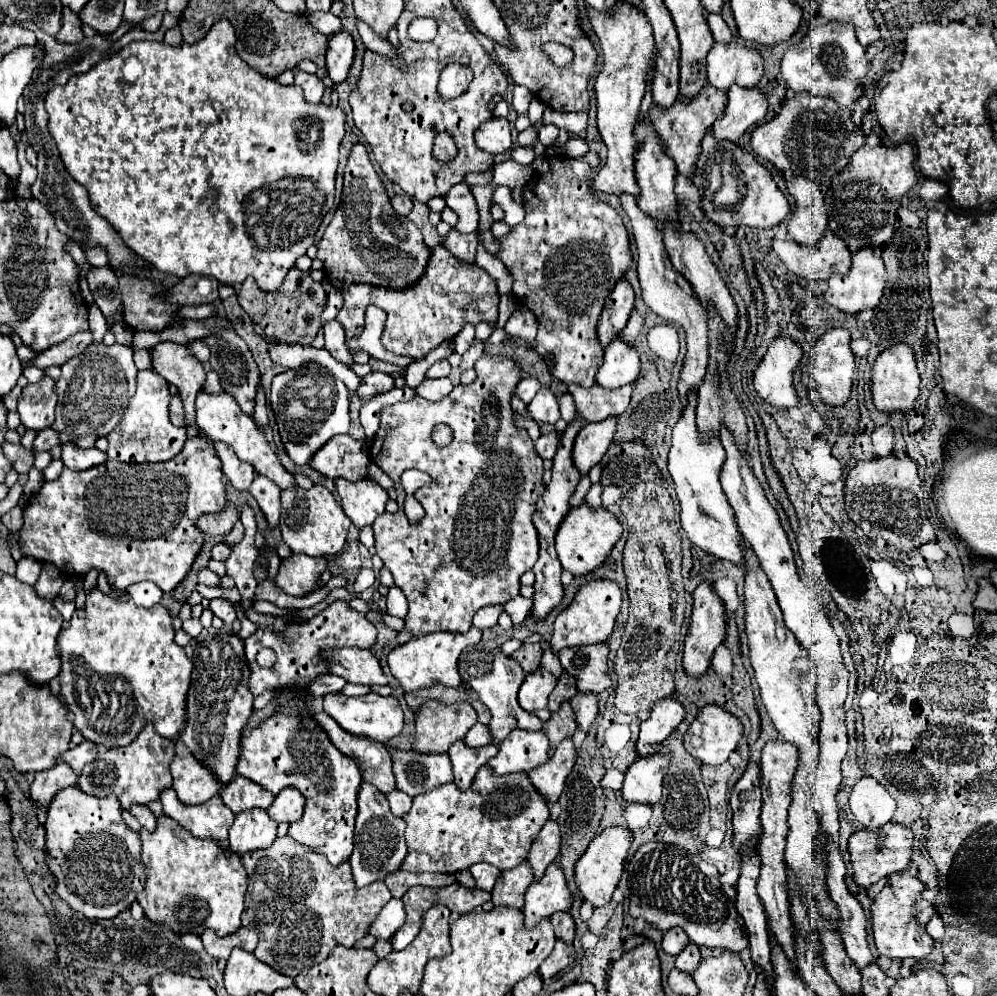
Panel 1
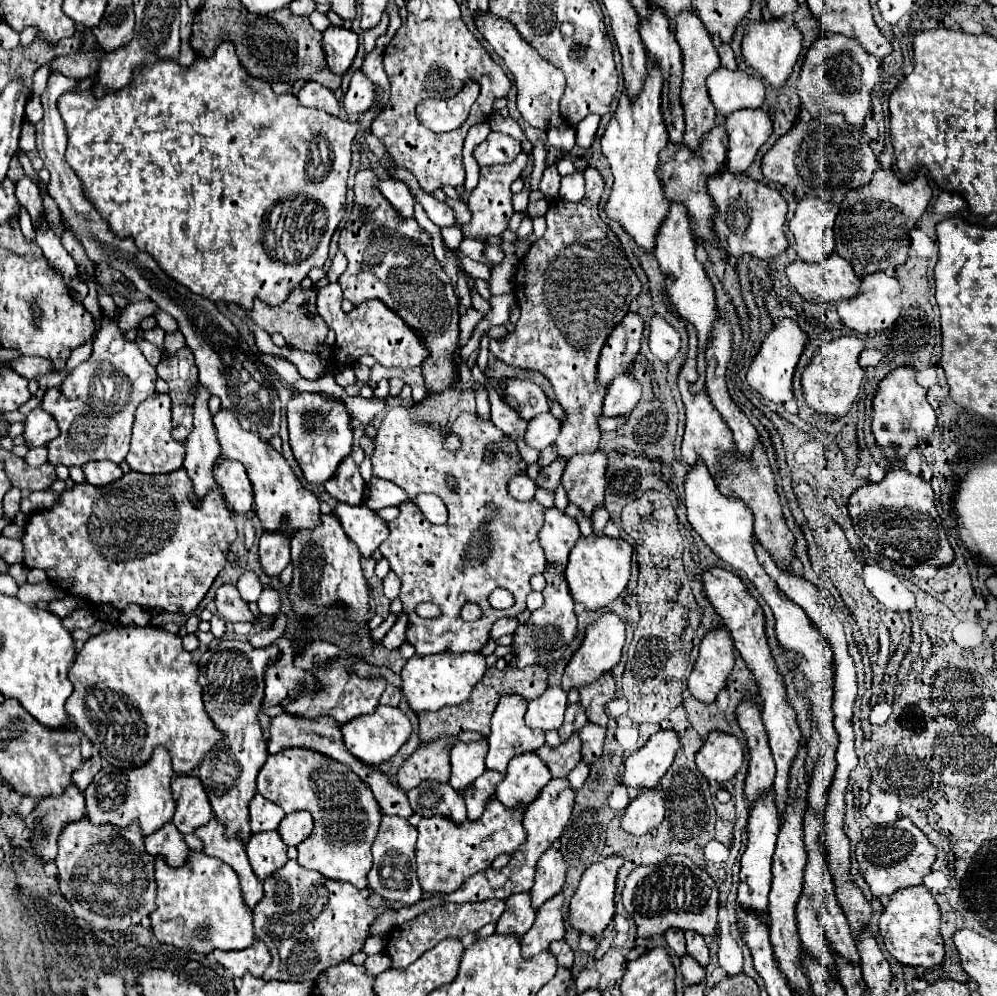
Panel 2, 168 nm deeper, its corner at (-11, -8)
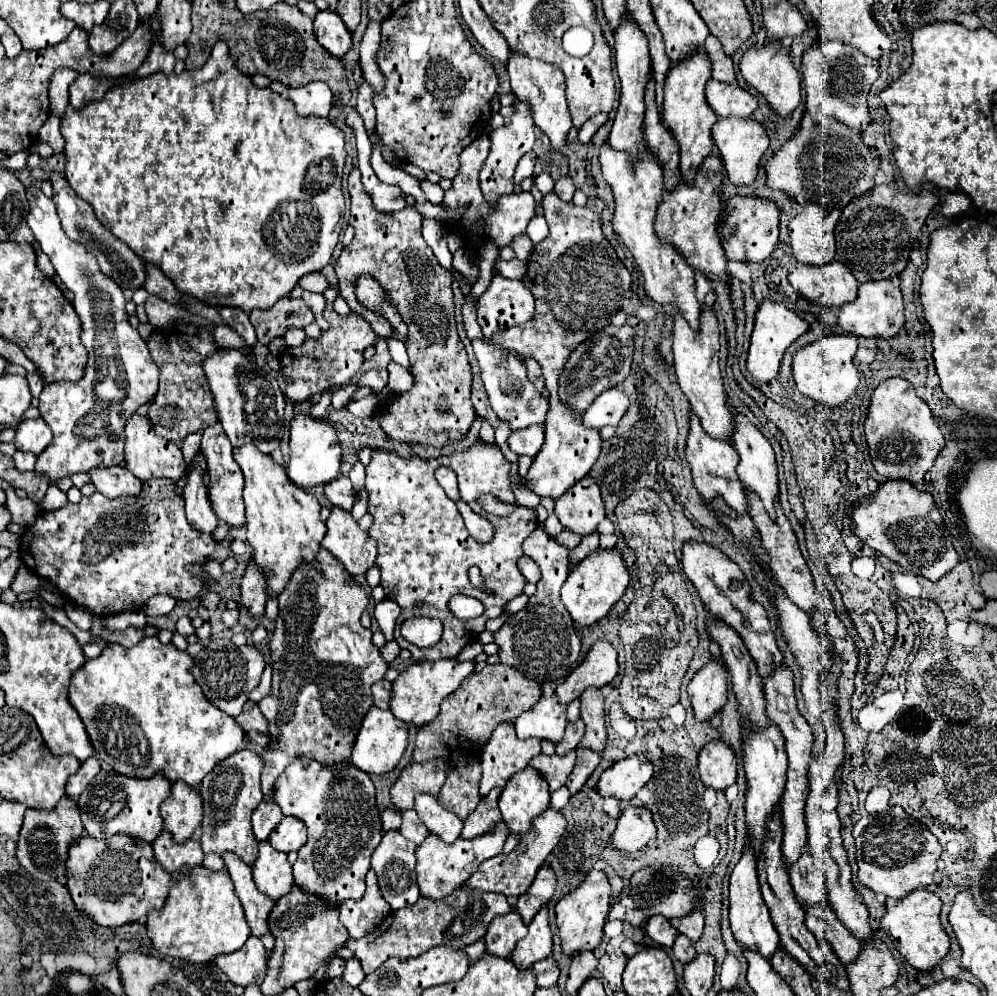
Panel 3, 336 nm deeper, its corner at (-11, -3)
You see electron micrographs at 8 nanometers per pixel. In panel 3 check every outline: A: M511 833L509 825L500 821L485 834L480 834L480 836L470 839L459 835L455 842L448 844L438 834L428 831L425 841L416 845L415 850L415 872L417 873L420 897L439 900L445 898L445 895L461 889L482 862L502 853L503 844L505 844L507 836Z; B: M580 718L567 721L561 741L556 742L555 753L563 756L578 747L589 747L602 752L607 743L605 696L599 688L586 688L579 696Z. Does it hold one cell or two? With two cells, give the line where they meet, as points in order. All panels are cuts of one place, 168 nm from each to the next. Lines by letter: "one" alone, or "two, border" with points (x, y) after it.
A: one
B: two, border (580, 716), (584, 724), (584, 734), (578, 746)

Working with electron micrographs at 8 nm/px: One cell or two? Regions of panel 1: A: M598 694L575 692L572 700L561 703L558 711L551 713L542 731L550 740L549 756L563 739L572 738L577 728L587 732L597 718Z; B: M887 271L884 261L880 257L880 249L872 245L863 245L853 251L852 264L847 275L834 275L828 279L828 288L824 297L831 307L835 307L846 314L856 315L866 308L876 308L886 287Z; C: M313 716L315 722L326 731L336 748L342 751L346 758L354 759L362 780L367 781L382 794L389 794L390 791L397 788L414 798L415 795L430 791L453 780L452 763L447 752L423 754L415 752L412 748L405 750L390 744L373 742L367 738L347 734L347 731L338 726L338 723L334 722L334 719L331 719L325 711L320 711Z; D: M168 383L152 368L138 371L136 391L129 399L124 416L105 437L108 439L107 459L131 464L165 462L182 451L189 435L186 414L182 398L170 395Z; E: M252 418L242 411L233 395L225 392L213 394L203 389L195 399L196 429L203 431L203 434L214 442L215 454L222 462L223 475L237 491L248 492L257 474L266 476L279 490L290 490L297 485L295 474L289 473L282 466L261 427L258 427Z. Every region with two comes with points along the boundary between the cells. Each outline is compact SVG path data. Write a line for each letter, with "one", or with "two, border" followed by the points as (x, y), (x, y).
A: two, border (570, 700), (569, 705), (573, 710), (574, 721), (577, 727)
B: one
C: two, border (387, 745), (392, 766), (395, 787)
D: two, border (173, 396), (169, 401), (169, 419), (176, 426), (186, 428)
E: two, border (214, 442), (224, 442), (238, 457), (248, 462), (256, 474)

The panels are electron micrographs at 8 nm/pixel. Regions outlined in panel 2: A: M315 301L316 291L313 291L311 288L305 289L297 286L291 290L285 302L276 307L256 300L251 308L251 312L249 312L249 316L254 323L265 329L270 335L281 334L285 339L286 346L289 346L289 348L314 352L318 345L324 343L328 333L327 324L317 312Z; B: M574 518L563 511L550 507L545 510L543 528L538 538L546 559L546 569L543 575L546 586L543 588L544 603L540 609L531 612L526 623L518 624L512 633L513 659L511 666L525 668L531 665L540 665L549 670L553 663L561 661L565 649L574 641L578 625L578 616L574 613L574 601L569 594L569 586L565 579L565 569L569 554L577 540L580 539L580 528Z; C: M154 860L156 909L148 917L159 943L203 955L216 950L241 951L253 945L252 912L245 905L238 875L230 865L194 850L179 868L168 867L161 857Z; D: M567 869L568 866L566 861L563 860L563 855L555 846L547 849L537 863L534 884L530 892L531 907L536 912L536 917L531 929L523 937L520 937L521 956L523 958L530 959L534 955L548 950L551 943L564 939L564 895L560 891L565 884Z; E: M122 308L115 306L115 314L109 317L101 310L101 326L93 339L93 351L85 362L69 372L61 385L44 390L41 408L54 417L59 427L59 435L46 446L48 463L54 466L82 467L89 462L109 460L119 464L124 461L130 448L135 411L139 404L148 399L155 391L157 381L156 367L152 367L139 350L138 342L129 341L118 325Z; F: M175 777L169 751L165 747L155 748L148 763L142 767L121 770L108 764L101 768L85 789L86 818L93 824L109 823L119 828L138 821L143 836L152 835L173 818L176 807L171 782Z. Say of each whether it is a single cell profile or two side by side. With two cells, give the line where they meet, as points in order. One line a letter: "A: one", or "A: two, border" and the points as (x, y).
A: one
B: one
C: one
D: two, border (559, 891), (547, 900), (535, 911)
E: one
F: one

